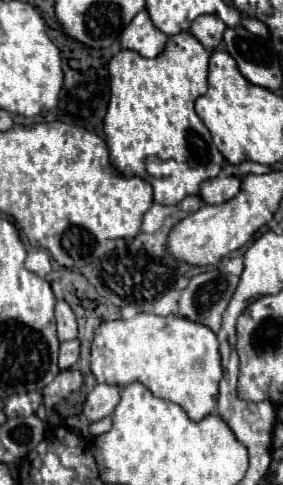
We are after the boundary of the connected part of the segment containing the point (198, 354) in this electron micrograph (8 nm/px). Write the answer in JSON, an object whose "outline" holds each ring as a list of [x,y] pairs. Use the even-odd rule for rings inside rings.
{"outline":[[[137,313],[133,319],[117,319],[107,321],[95,331],[93,347],[91,347],[91,369],[99,383],[127,387],[135,381],[143,383],[155,397],[173,401],[185,409],[191,421],[201,421],[203,417],[215,413],[219,381],[223,377],[219,343],[209,327],[201,327],[199,323],[189,323],[179,315],[151,315],[151,313]]]}

